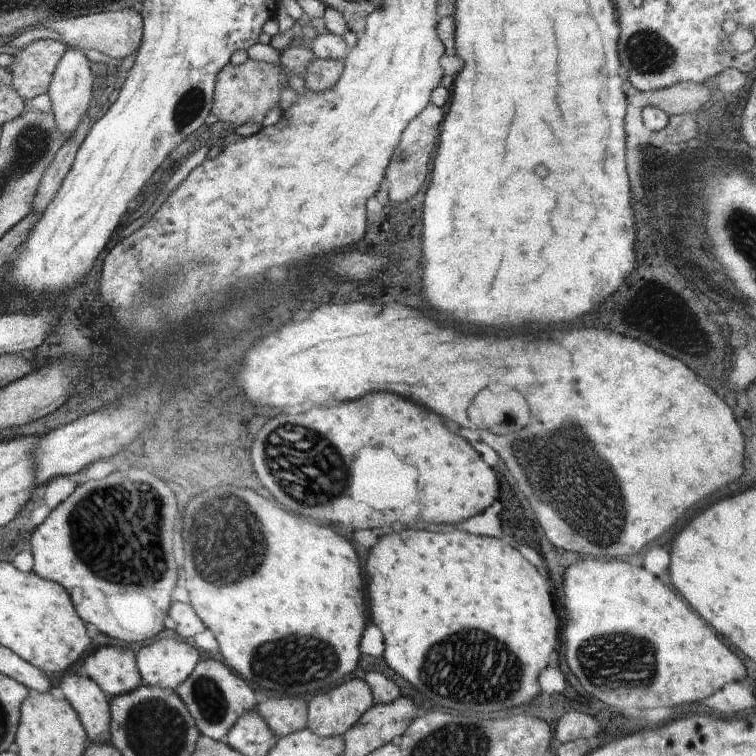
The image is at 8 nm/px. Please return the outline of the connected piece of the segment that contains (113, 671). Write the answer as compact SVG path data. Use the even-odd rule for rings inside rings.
M102 646L86 657L84 670L110 698L132 692L142 684L135 652L128 648Z

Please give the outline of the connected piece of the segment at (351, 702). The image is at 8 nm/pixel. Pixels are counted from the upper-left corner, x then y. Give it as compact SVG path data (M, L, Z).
M354 678L308 701L307 728L320 738L341 736L354 726L372 705L374 705L374 699L368 683L364 679Z

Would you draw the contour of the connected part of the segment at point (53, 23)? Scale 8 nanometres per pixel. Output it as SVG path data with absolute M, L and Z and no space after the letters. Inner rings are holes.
M126 8L118 11L104 11L103 13L92 13L80 15L76 18L64 20L44 20L38 27L50 28L60 34L61 41L72 48L82 50L98 50L111 58L123 59L132 56L138 50L142 42L143 18L133 10Z

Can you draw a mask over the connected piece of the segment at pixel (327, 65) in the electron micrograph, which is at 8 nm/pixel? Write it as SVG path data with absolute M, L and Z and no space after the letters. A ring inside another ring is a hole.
M314 58L312 64L308 64L308 68L306 68L305 86L316 94L334 88L344 65L343 60Z

